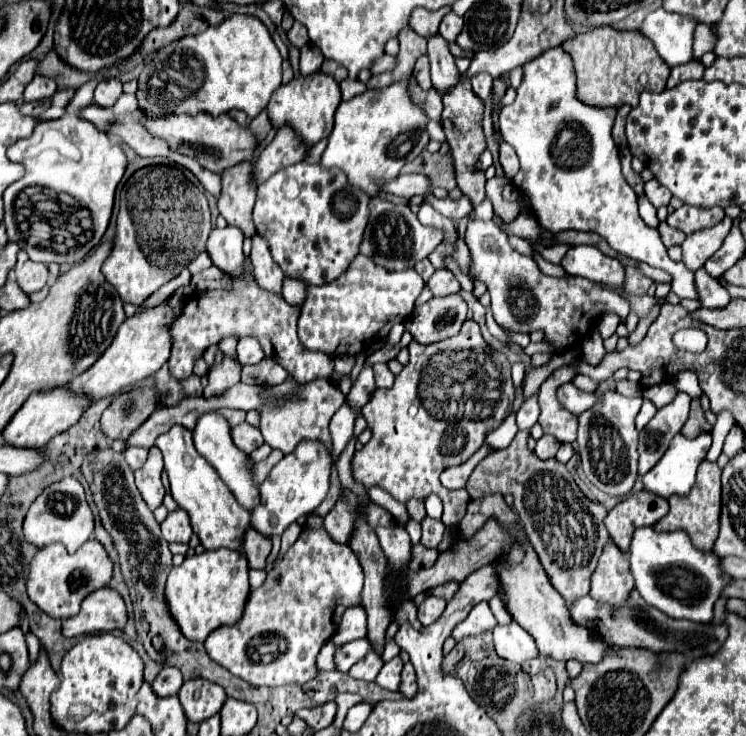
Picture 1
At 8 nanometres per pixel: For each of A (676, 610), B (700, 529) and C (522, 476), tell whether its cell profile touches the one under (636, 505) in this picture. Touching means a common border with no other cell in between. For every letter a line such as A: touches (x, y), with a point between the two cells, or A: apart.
A: touches (633, 535)
B: touches (665, 515)
C: touches (606, 526)

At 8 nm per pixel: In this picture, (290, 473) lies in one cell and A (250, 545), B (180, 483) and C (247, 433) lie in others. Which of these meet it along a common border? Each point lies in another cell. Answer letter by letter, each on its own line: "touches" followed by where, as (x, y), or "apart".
A: touches (259, 533)
B: touches (249, 518)
C: apart

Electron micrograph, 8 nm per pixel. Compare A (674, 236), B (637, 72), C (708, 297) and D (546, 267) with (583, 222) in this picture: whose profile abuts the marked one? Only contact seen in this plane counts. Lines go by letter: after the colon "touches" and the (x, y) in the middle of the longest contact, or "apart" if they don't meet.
A: touches (661, 239)
B: touches (575, 84)
C: touches (695, 287)
D: apart

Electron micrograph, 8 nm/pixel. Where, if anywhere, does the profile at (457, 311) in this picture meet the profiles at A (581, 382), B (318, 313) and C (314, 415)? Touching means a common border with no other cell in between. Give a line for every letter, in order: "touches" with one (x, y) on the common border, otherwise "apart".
A: apart
B: touches (410, 315)
C: apart

